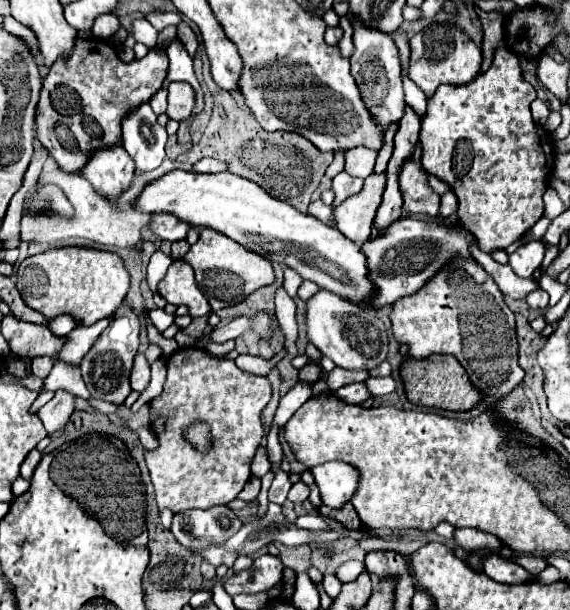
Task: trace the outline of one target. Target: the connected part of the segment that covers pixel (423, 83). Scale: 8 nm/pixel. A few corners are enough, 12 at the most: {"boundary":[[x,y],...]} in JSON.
{"boundary":[[451,23],[411,37],[409,77],[431,97],[465,85],[481,51]]}

